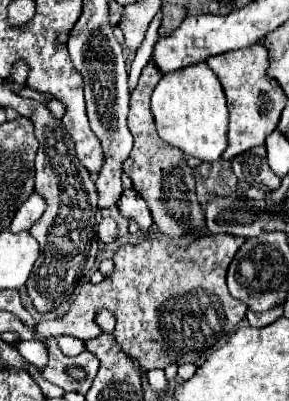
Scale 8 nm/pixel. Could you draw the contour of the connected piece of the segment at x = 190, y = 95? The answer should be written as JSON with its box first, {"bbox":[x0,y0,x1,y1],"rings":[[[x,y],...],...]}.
{"bbox":[151,62,229,162],"rings":[[[205,62],[163,74],[151,96],[151,110],[159,136],[183,150],[183,154],[199,158],[201,162],[215,162],[225,152],[229,124],[225,92]]]}

